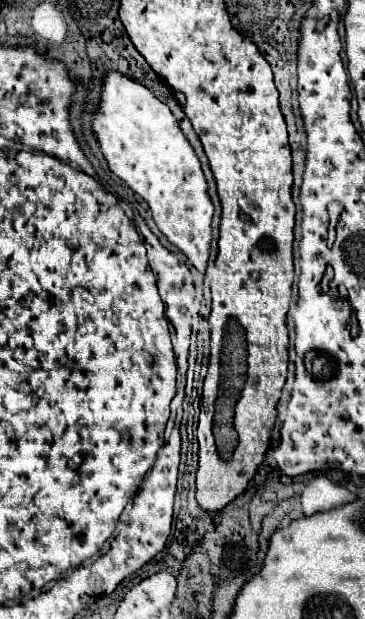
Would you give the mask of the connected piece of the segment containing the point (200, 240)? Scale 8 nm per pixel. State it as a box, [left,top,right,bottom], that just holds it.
[93,72,213,272]

